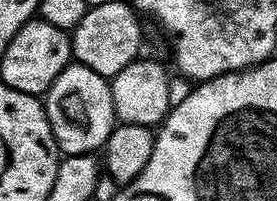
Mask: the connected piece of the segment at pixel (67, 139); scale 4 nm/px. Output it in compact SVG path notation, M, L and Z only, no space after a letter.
M71 63L59 71L55 83L51 83L43 95L43 104L58 150L70 157L80 153L96 154L104 146L117 121L109 81L86 65Z

